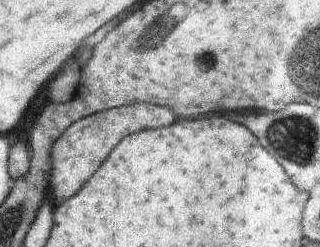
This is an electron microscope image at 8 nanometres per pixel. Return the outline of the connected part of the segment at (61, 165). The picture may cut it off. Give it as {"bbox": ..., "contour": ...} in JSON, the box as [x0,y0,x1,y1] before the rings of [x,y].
{"bbox":[51,103,175,202],"contour":[[[139,103],[139,105],[119,106],[119,109],[103,110],[103,113],[94,113],[71,124],[62,133],[62,136],[58,137],[57,143],[53,147],[53,155],[51,156],[53,162],[53,172],[51,173],[52,199],[55,202],[60,202],[77,195],[80,192],[79,189],[83,189],[85,183],[109,159],[110,152],[121,143],[121,139],[125,139],[129,133],[147,129],[147,123],[151,123],[151,115],[155,119],[159,119],[159,123],[163,123],[163,125],[175,121],[173,111],[153,109],[153,107],[147,107],[145,103]]]}

